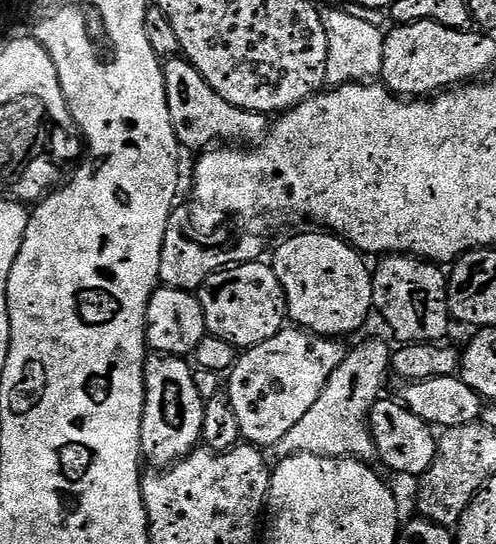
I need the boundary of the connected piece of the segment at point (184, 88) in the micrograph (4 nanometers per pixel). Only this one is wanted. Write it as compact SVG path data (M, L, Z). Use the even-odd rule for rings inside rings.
M186 58L166 61L163 77L169 106L169 118L173 122L175 136L184 149L207 150L220 142L251 140L258 142L269 131L269 120L262 112L246 112L221 98L208 86L205 78Z

